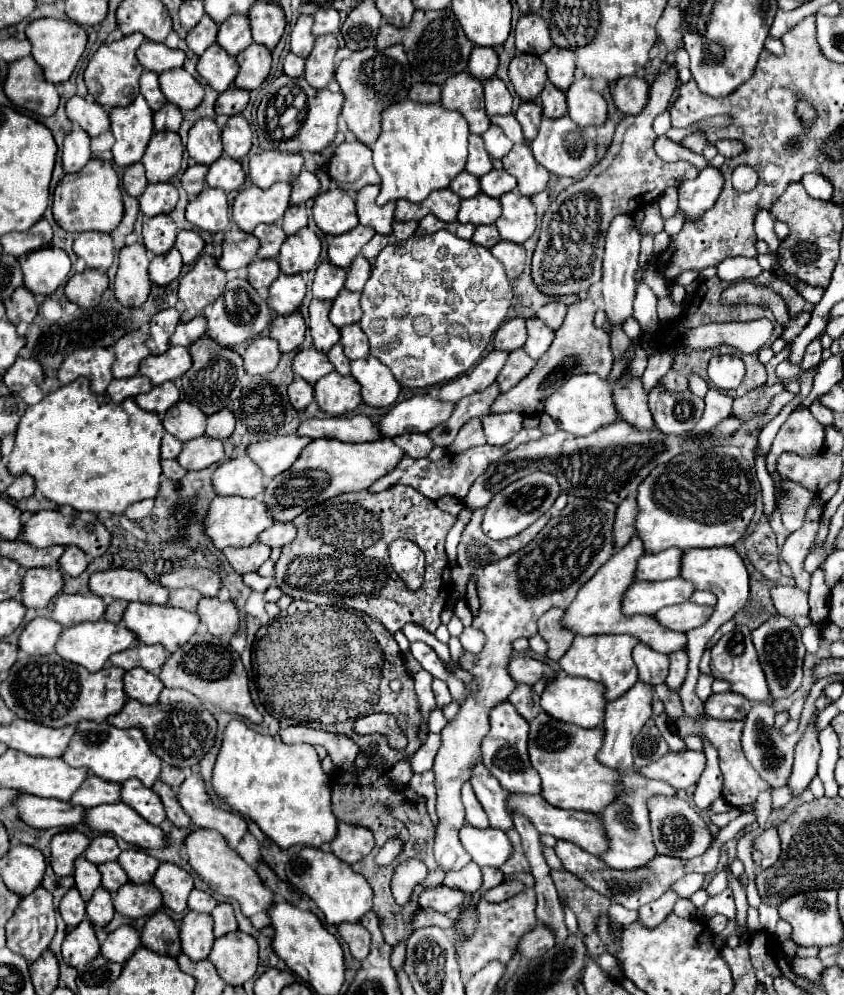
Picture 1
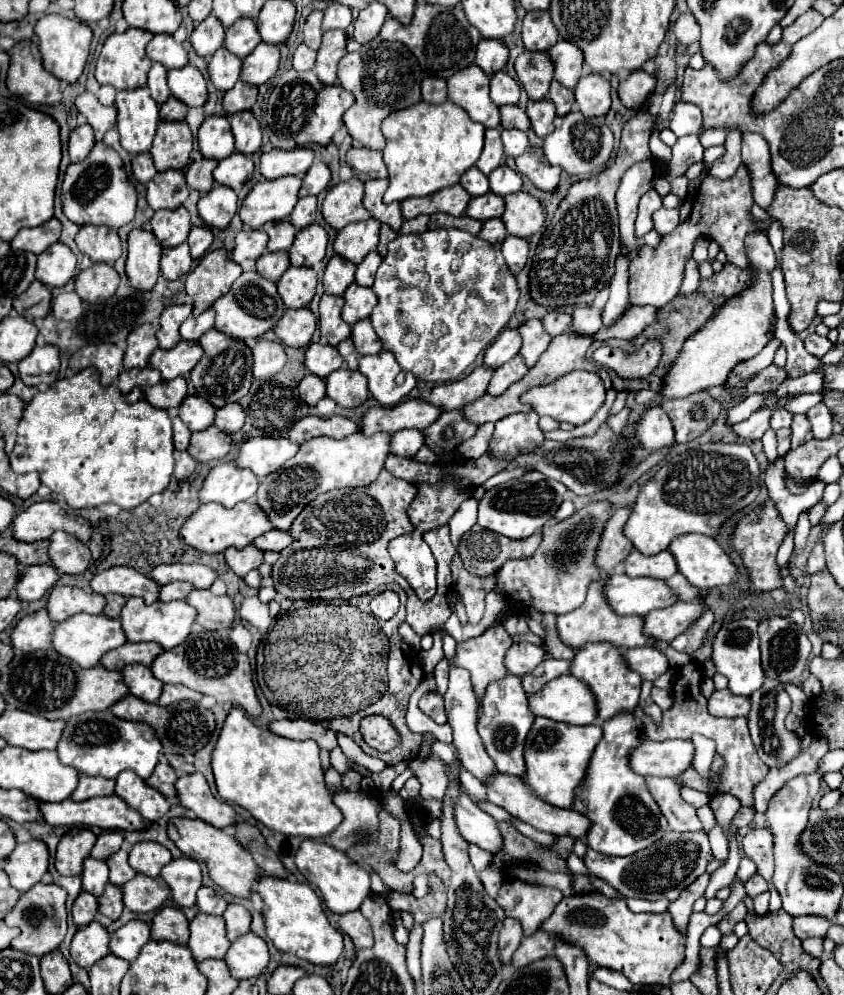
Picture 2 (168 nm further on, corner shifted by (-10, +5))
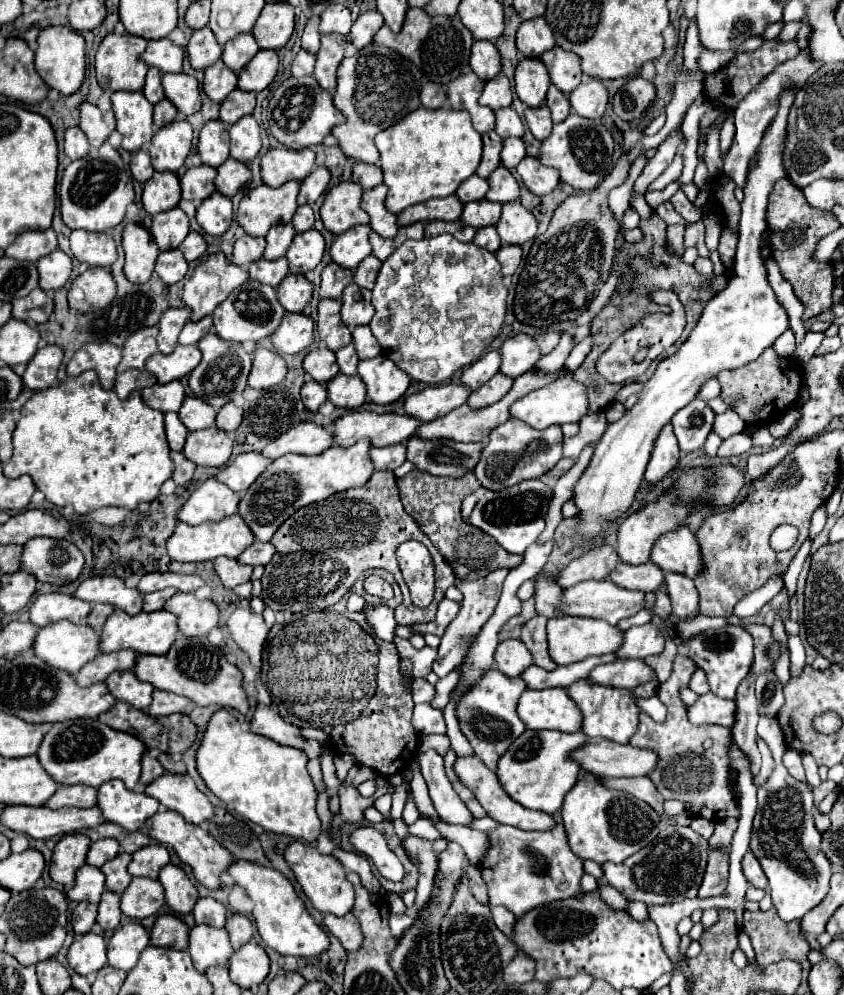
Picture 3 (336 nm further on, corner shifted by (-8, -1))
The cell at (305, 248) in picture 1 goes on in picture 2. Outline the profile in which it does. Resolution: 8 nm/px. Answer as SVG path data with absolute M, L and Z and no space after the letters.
M319 224L301 228L289 250L291 266L315 266L325 258L327 232Z

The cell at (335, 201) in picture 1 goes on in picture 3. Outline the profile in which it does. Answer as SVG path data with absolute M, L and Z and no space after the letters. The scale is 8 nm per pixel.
M341 182L333 186L321 206L321 220L333 234L341 234L357 224L369 224L367 212L361 208L363 188L355 182Z

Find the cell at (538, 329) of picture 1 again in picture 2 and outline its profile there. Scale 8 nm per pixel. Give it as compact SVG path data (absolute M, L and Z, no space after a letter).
M527 320L523 326L519 326L519 332L523 336L523 346L519 354L525 358L525 364L531 368L545 352L545 348L551 344L551 336L547 334L541 320Z

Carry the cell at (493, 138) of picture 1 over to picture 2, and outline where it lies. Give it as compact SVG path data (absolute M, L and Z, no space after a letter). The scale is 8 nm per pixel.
M503 128L501 140L503 140L505 154L511 158L517 158L527 148L527 134L517 128Z

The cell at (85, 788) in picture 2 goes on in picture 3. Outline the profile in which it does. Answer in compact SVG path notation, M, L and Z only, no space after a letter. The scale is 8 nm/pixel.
M59 786L59 790L43 806L51 810L63 808L63 806L91 808L95 806L95 792L97 790L91 786Z

